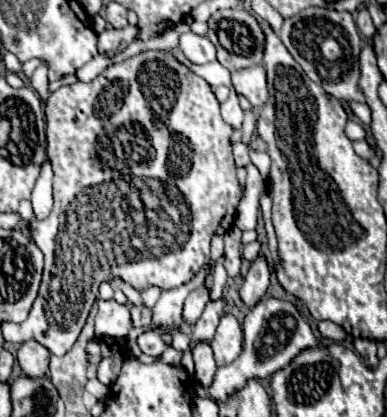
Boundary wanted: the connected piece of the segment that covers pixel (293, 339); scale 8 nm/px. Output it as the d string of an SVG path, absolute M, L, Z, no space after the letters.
M276 297L260 299L254 307L248 309L242 329L244 329L244 345L240 357L230 365L218 367L214 385L204 388L197 384L197 396L224 401L230 393L234 393L234 389L242 389L242 385L246 385L248 379L266 379L278 369L286 367L302 349L316 345L316 337L312 335L310 325L302 319L298 309L286 299Z

